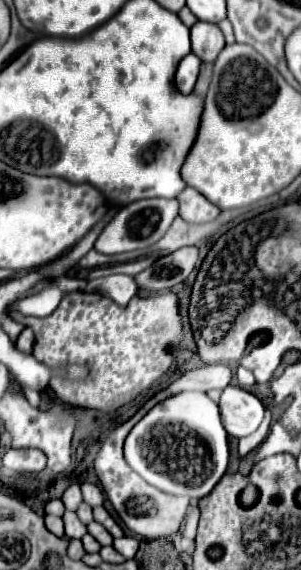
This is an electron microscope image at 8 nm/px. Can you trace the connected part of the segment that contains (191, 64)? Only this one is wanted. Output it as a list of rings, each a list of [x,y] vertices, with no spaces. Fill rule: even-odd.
[[[189,53],[187,57],[181,59],[179,69],[175,73],[175,87],[179,93],[189,95],[193,91],[197,75],[199,75],[199,67],[201,67],[201,61],[197,61],[197,57],[193,57],[193,53]]]

